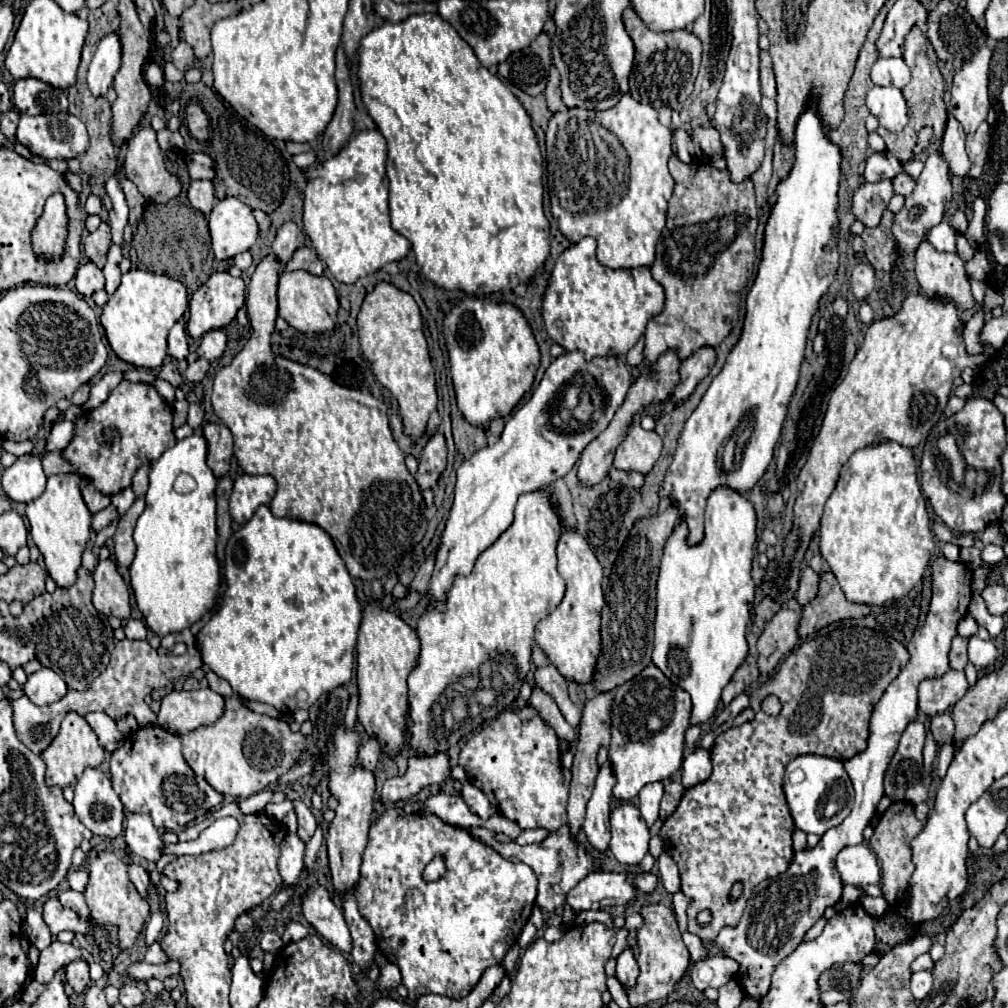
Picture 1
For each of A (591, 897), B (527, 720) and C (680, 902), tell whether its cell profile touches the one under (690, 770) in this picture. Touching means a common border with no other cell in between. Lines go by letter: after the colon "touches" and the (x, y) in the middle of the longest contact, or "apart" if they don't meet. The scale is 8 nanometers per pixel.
A: apart
B: apart
C: apart

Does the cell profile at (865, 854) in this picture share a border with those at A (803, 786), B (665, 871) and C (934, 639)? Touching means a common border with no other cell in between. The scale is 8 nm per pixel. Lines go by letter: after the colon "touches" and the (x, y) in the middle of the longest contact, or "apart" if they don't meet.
A: apart
B: apart
C: touches (837, 856)

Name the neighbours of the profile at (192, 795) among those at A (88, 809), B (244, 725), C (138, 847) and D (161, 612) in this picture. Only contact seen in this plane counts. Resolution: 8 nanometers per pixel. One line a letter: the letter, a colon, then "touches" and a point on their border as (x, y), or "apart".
A: touches (117, 794)
B: touches (181, 750)
C: touches (150, 816)
D: apart

